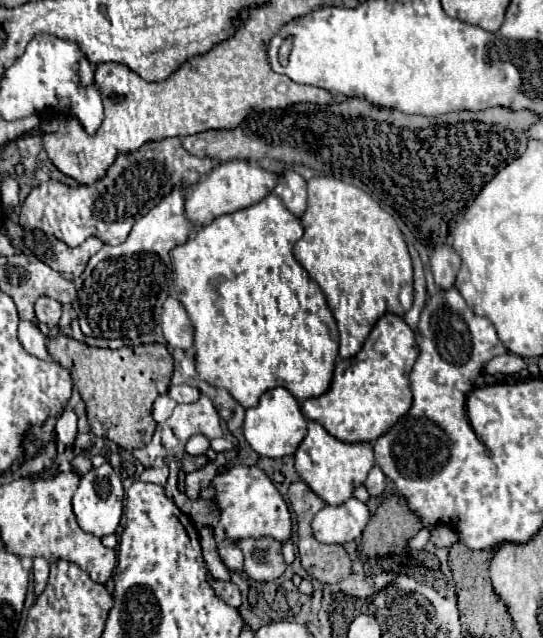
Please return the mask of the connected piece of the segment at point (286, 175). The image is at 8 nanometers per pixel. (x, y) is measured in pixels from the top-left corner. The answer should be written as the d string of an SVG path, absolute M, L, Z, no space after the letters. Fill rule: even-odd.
M293 170L281 172L273 194L281 198L281 202L291 214L295 214L297 218L303 216L307 206L307 182L297 172Z

